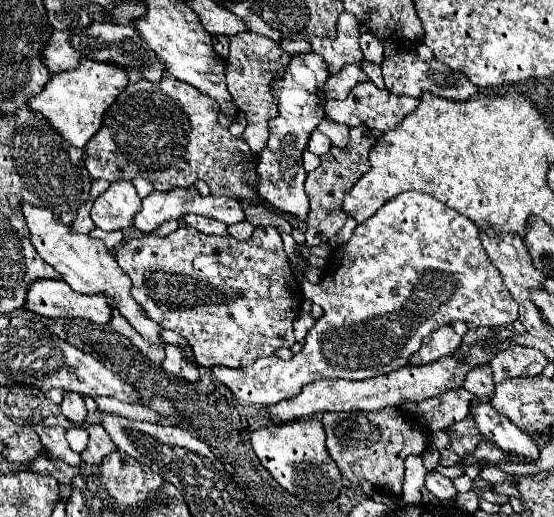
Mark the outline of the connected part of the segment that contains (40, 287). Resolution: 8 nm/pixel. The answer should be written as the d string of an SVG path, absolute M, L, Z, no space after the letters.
M38 279L26 293L24 307L44 317L82 317L98 325L110 321L110 307L102 293L76 293L62 279Z

